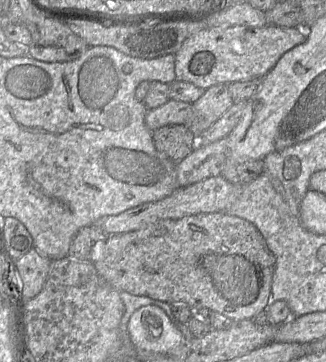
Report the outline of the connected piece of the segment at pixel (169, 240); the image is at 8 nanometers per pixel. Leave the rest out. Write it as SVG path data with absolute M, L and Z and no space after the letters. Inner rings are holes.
M214 212L163 219L140 230L109 235L104 242L98 242L93 247L90 261L98 274L118 291L169 304L183 303L192 309L208 308L237 322L250 320L270 304L276 259L252 223L224 212Z

